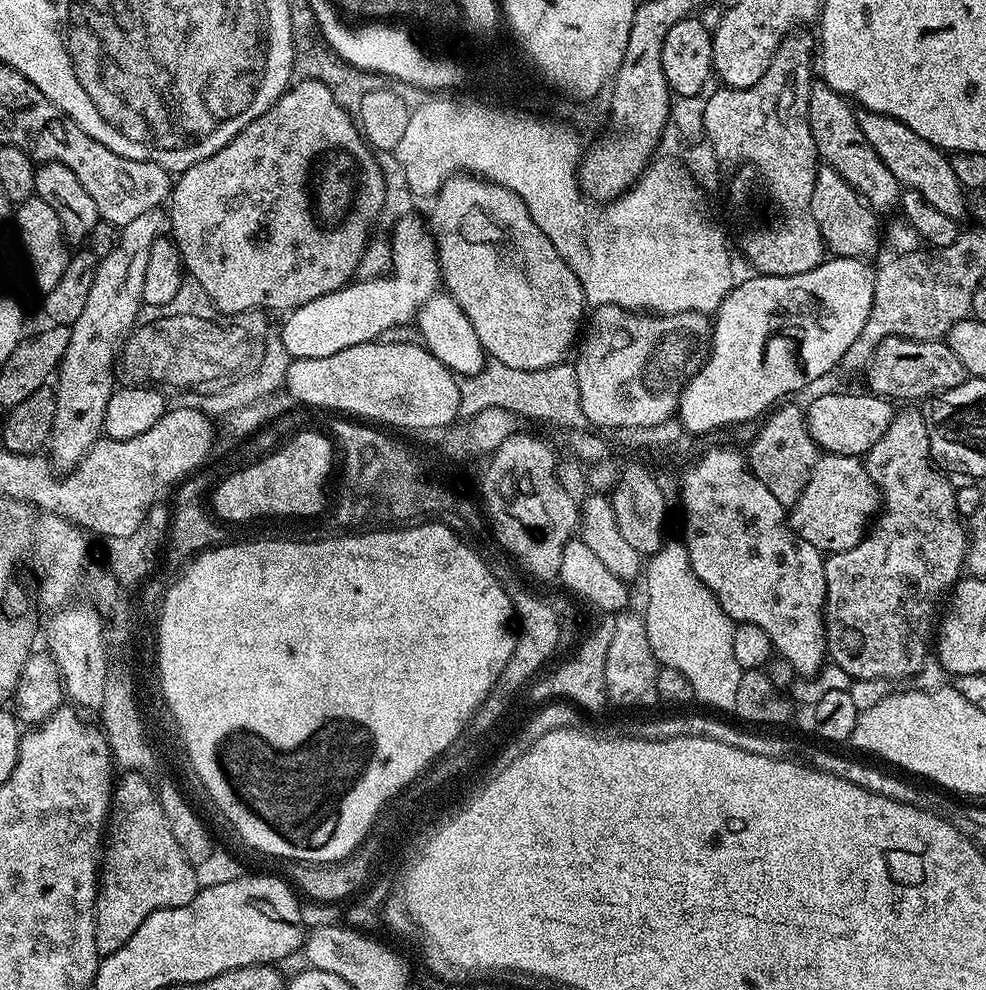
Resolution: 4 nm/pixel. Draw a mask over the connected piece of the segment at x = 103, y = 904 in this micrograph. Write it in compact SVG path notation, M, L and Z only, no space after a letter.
M125 771L122 778L118 780L112 794L112 807L108 810L108 818L106 821L106 835L103 837L102 859L98 864L98 887L96 889L96 925L94 926L94 942L96 950L101 957L106 957L111 952L117 952L125 942L136 933L138 926L142 926L142 922L146 922L146 918L150 914L154 914L163 908L177 908L178 906L186 906L189 904L197 892L202 887L202 881L196 877L193 861L186 858L186 854L182 850L182 846L178 846L178 838L174 838L174 830L170 830L170 822L166 822L166 814L160 805L160 798L155 787L148 785L150 782L147 775L140 775L136 772Z

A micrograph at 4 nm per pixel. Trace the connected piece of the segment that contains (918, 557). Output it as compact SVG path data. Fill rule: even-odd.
M878 480L876 487L880 489L883 512L873 521L867 534L850 550L829 553L824 561L824 577L826 578L827 598L824 604L824 631L827 638L827 655L829 659L851 679L891 679L906 678L914 675L924 664L926 654L930 652L934 618L931 616L936 608L935 604L955 585L961 577L966 564L968 532L962 528L962 520L957 510L957 498L952 504L944 504L944 500L928 500L928 492L916 492L920 484L892 484L892 480Z

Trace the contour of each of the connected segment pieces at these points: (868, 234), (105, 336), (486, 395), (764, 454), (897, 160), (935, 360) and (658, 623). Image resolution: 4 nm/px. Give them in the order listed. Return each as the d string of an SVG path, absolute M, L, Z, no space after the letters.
M821 163L816 169L814 178L814 194L810 198L810 211L818 226L820 236L824 239L824 247L833 257L845 256L855 260L867 261L882 248L882 224L878 221L877 213L865 204L858 195L829 164Z
M163 207L146 210L146 214L138 214L130 222L126 222L116 238L114 250L110 254L99 257L94 282L90 282L90 294L86 294L86 306L78 322L70 325L72 333L70 342L66 346L66 354L60 359L58 375L54 380L56 405L54 406L54 426L52 437L48 439L46 448L50 459L57 469L71 470L77 462L104 436L104 419L106 405L110 402L112 393L118 381L118 353L122 348L122 341L137 327L139 310L144 304L142 294L142 278L146 274L146 265L150 259L150 246L161 239L162 231L166 228L166 212Z
M497 360L485 363L481 372L460 380L460 416L475 418L482 410L491 408L505 408L518 418L544 420L576 432L589 427L582 412L574 364L570 362L536 371L514 370Z
M792 402L781 403L763 421L765 424L756 432L756 441L746 448L748 467L752 469L758 482L762 482L762 486L766 486L766 490L770 490L774 498L778 498L785 510L790 510L796 505L806 486L810 470L822 455L821 449L817 448L814 438L808 433L805 409L801 405L799 408L796 404L788 403Z
M867 110L856 112L858 126L862 126L862 134L866 134L866 142L878 150L878 158L886 162L890 174L900 183L901 189L917 192L930 202L930 206L942 210L956 221L963 221L964 211L968 208L966 190L962 182L958 182L958 174L954 174L954 166L943 148L935 148L922 134L914 134L910 126L890 118L886 114L878 114Z
M891 336L874 350L866 369L869 393L883 396L893 402L917 400L923 402L937 392L945 392L958 386L966 378L962 362L954 350L943 340L905 340L902 336Z
M665 539L663 546L654 555L647 557L642 570L643 580L643 591L648 593L648 605L643 614L646 637L657 661L663 667L678 670L678 674L686 674L686 682L690 682L692 695L697 701L700 699L712 708L731 710L742 671L734 658L736 624L728 617L726 610L722 610L709 588L692 572L690 556L686 554L683 539Z

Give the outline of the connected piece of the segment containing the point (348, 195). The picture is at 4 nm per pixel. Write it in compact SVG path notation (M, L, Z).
M301 79L293 83L288 91L283 92L278 102L274 102L274 106L266 110L266 114L254 118L250 126L246 126L233 140L226 142L222 150L210 154L210 158L202 158L202 162L194 162L185 172L175 177L170 197L170 236L176 241L176 248L180 252L187 275L196 278L199 285L206 290L217 313L252 312L255 308L291 310L299 304L314 302L314 298L322 298L322 294L330 294L343 288L357 275L356 267L369 237L373 235L373 225L382 210L383 196L384 172L380 169L380 162L368 141L364 139L354 116L337 103L337 99L322 82Z

